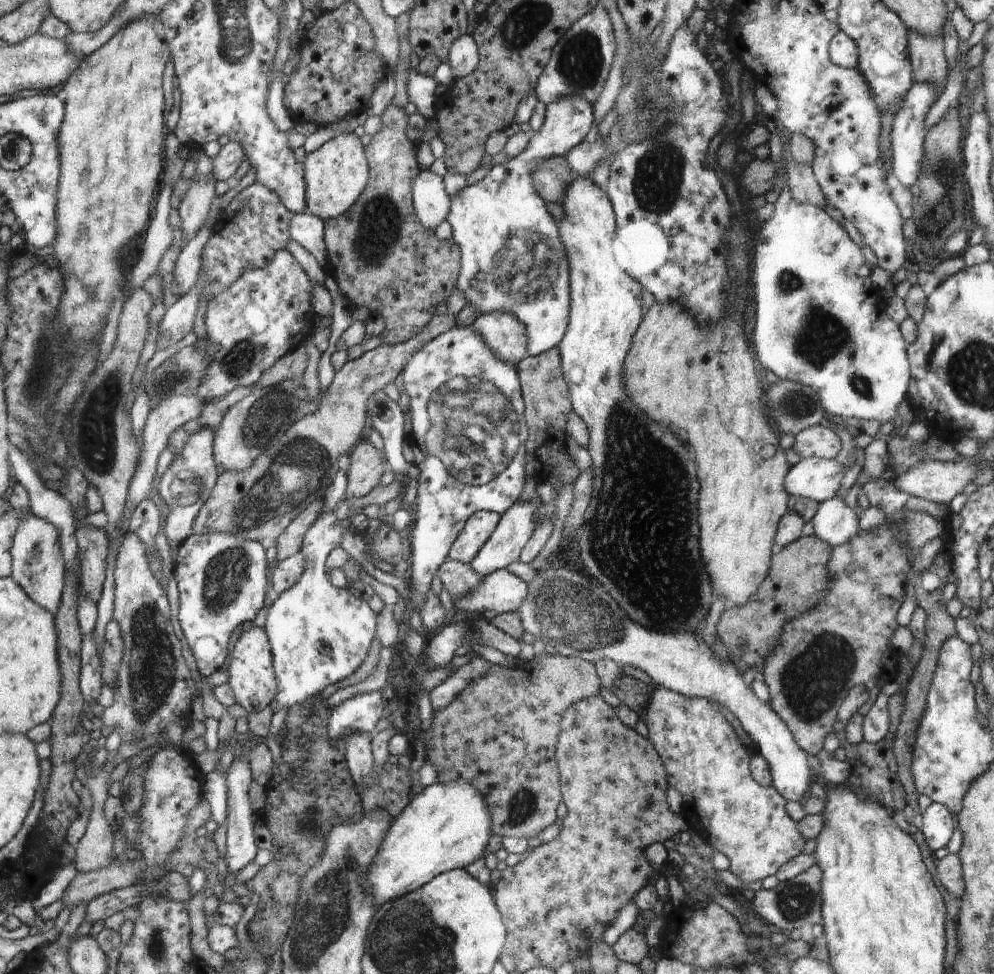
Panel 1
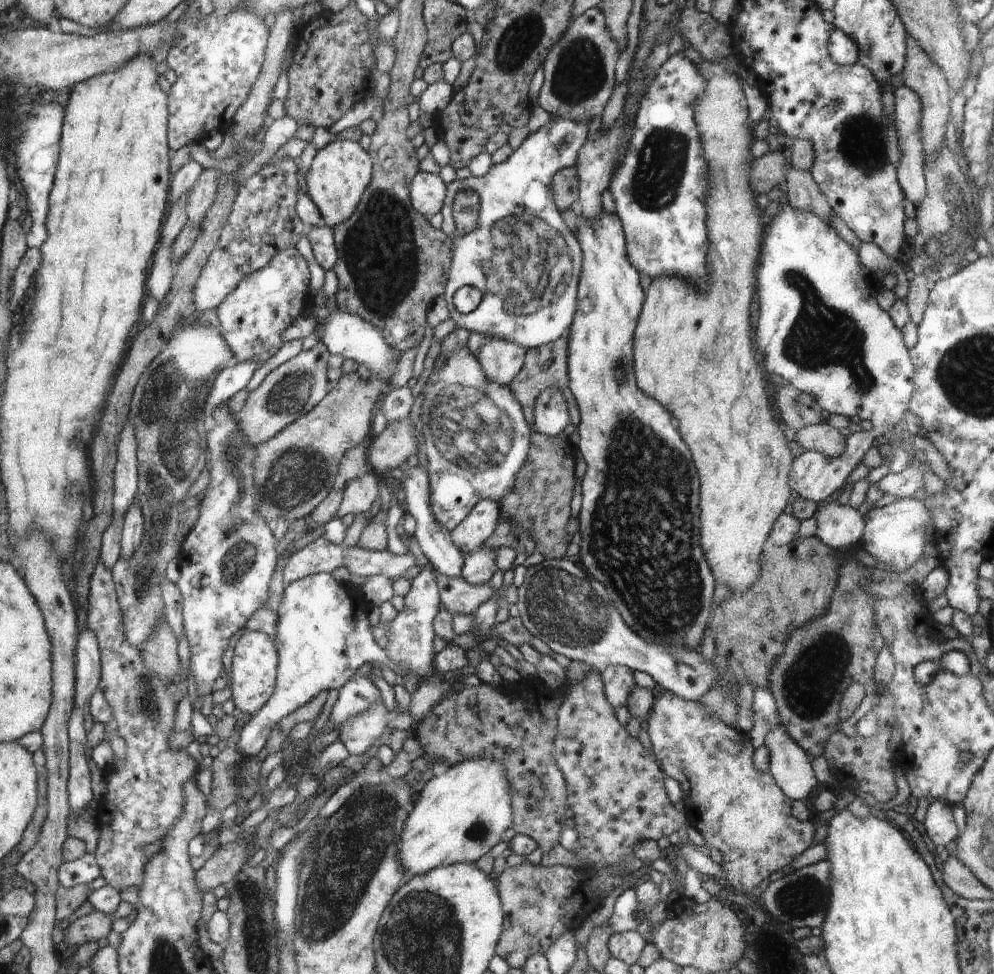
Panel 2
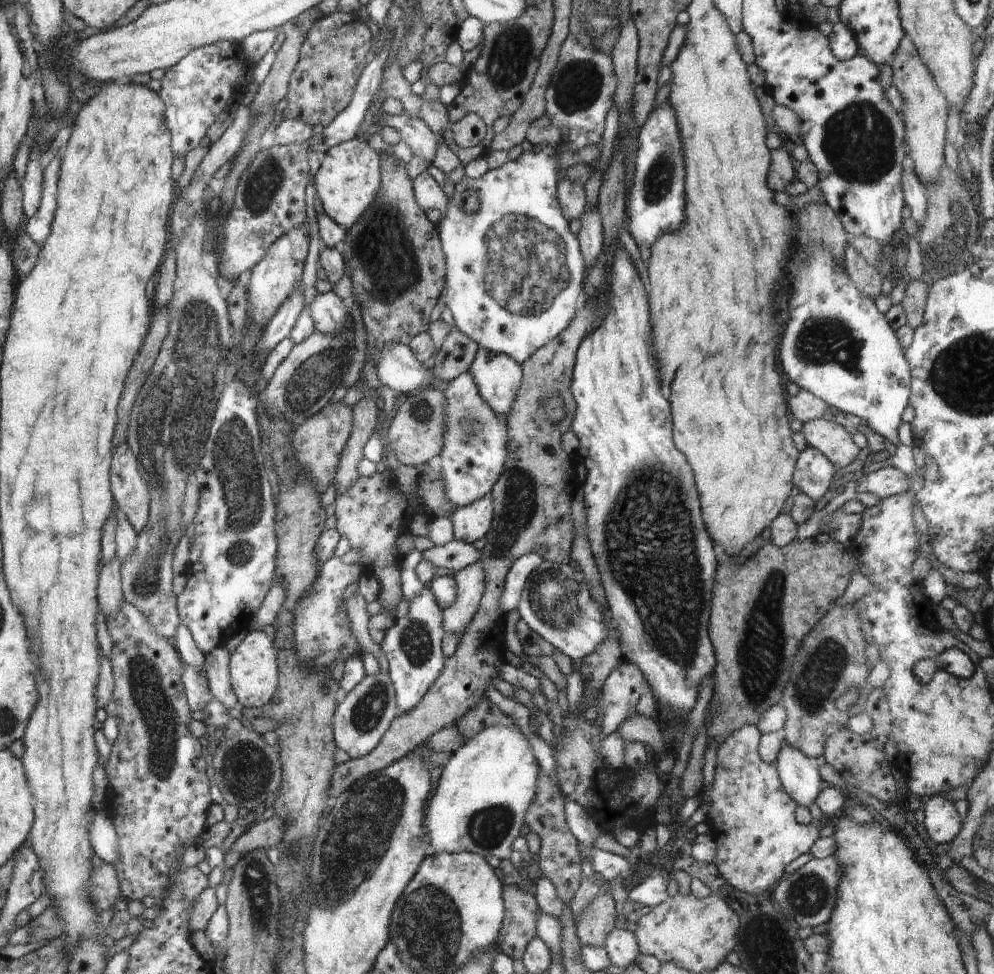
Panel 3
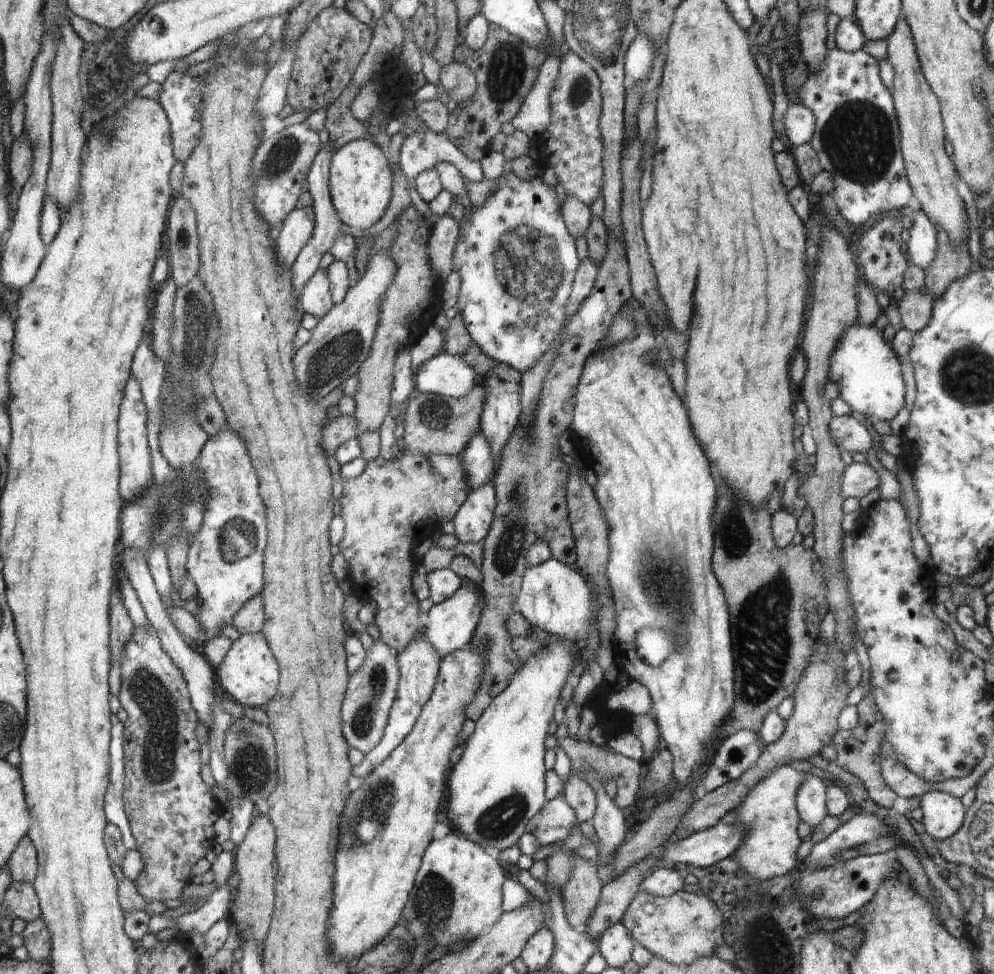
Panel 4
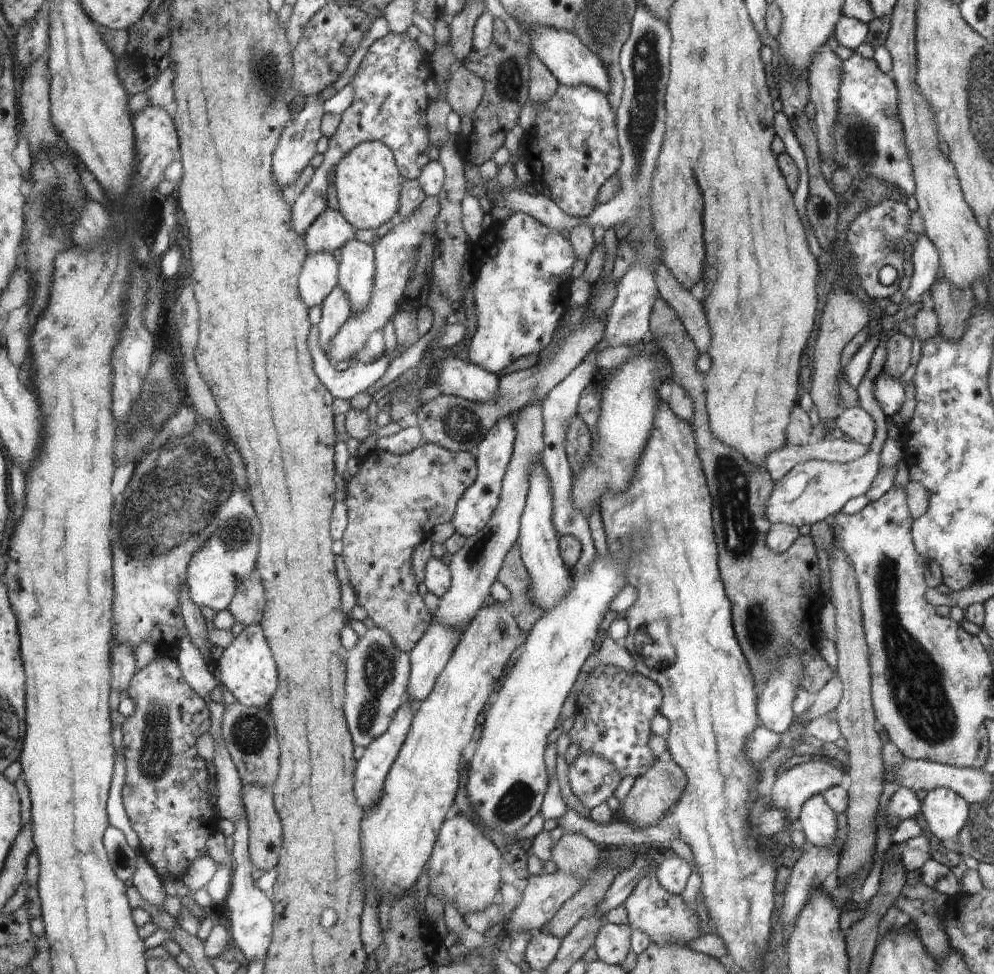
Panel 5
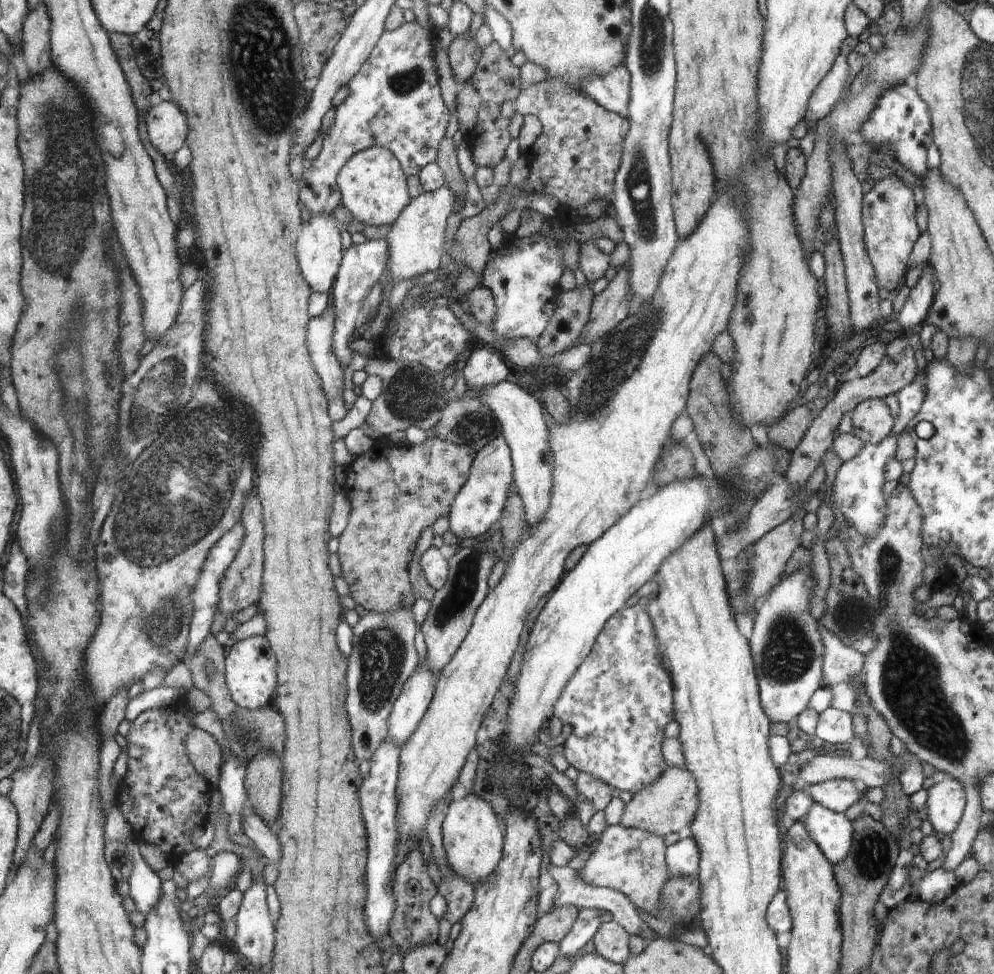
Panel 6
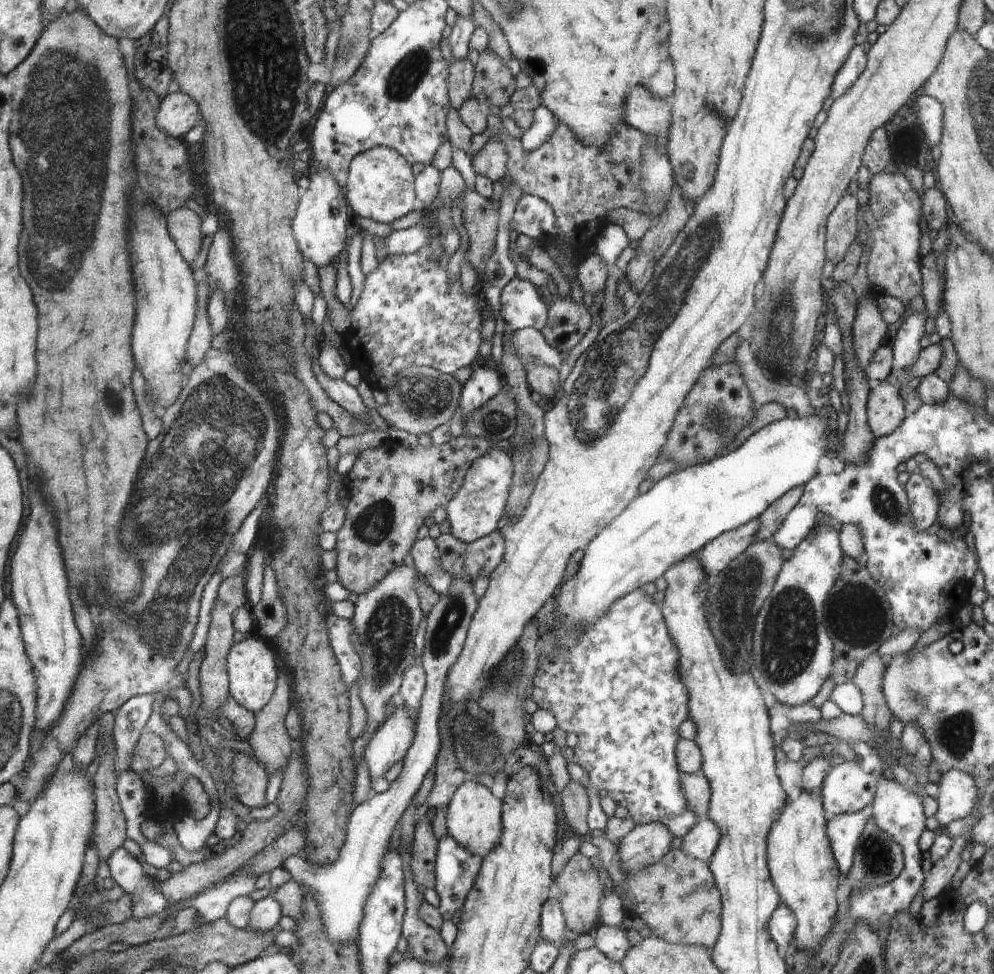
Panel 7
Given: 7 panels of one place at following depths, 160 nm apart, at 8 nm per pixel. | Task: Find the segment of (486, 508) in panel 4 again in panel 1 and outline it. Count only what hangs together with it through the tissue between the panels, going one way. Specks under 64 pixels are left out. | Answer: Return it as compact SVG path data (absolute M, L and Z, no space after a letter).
M477 511L468 517L452 543L447 558L468 565L496 532L500 520L501 514L492 511Z

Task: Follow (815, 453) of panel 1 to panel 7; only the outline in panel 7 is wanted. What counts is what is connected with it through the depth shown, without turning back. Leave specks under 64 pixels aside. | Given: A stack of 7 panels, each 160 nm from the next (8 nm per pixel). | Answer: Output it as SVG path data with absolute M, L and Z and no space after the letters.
M890 380L870 382L867 423L876 439L892 434L907 416L899 390Z

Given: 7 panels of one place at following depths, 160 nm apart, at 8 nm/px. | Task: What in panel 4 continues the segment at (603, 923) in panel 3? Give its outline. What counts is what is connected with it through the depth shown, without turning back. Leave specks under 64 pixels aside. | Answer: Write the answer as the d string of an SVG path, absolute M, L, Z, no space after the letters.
M575 854L575 868L562 892L565 915L573 929L585 930L600 900L602 887L596 865Z

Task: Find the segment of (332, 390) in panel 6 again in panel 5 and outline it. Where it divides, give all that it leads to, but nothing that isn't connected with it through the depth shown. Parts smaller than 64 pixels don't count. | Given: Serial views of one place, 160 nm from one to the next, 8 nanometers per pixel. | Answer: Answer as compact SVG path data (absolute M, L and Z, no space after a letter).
M337 284L334 290L324 299L321 309L321 319L317 327L319 330L319 343L326 352L330 339L349 320L351 315L351 302L347 292Z

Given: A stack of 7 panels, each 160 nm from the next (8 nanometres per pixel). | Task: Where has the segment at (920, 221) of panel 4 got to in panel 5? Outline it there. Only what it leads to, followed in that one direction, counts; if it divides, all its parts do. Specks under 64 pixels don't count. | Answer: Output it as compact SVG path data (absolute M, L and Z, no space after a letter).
M925 234L918 235L916 240L912 241L909 256L914 271L905 297L908 299L908 304L913 304L914 310L920 307L922 294L936 282L941 272L941 266L938 249Z

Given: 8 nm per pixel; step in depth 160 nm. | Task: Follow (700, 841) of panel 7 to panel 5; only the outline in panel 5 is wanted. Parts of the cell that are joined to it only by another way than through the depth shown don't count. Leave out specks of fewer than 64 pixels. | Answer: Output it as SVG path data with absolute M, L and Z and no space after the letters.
M672 852L659 858L655 875L660 886L670 894L681 895L694 867Z

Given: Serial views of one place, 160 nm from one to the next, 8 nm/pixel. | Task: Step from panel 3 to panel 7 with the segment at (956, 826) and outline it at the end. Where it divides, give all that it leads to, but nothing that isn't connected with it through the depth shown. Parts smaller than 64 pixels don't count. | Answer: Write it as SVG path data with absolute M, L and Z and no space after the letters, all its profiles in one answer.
M949 770L942 774L937 783L938 810L934 817L941 827L947 827L952 820L969 816L977 802L977 783L968 773Z

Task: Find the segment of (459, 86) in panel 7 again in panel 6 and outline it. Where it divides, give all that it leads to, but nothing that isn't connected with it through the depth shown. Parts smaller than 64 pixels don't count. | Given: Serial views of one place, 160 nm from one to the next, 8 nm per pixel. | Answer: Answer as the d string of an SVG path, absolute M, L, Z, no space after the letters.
M462 34L452 40L447 54L454 80L462 84L470 81L482 55L482 50L475 40L467 34Z

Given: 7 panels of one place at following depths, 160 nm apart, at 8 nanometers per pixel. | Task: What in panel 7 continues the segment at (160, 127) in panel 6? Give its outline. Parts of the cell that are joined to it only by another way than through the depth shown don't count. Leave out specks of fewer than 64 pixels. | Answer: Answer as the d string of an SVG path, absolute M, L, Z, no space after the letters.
M180 92L170 94L162 101L157 120L161 129L168 135L184 140L186 134L200 124L202 112L192 96Z

